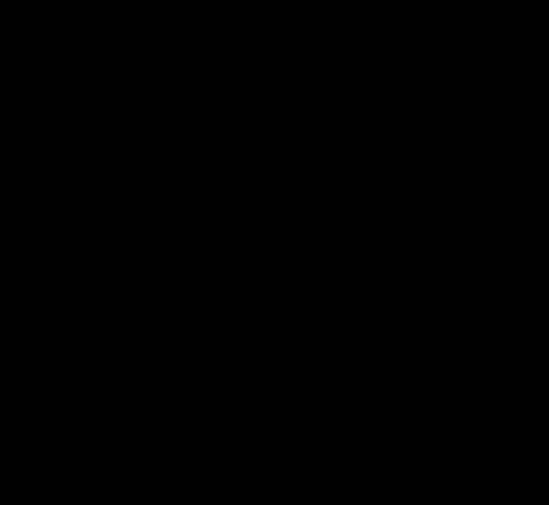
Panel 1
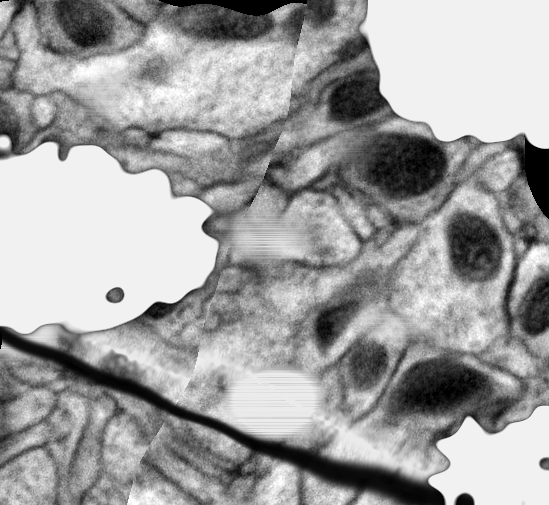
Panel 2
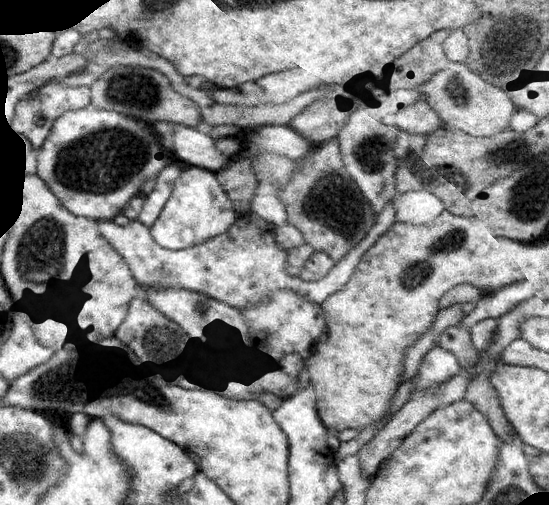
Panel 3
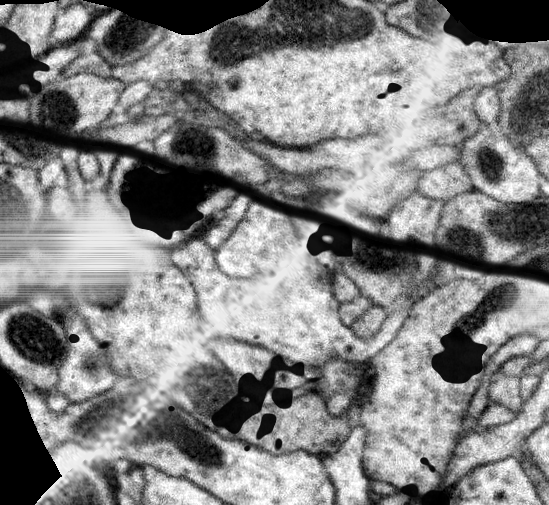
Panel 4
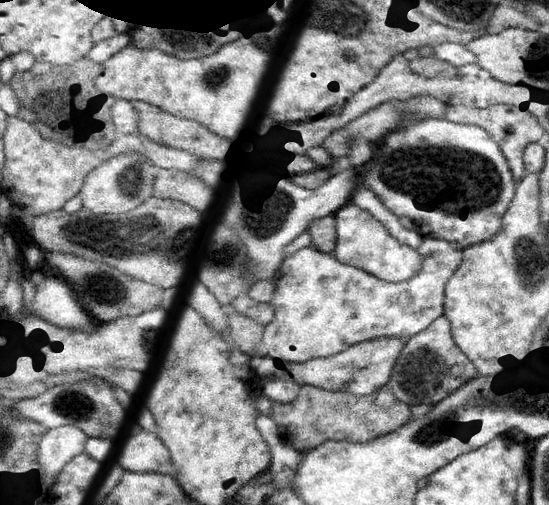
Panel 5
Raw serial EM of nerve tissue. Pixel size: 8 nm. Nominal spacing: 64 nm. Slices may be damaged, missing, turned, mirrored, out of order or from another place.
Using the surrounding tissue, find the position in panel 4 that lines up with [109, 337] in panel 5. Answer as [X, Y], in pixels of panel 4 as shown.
[546, 292]

